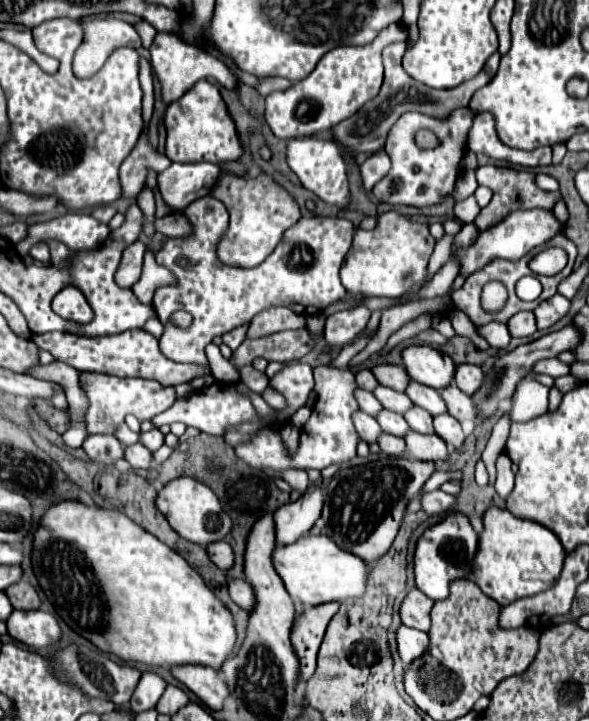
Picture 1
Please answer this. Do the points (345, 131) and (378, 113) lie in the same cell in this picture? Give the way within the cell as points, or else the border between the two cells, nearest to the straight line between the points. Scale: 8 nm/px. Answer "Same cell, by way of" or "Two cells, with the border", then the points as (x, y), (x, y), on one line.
Same cell, by way of (364, 130)

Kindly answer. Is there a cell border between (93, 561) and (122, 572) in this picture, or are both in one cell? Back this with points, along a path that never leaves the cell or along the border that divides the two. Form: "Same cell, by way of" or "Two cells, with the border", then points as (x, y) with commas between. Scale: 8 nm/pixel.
Same cell, by way of (107, 566)

